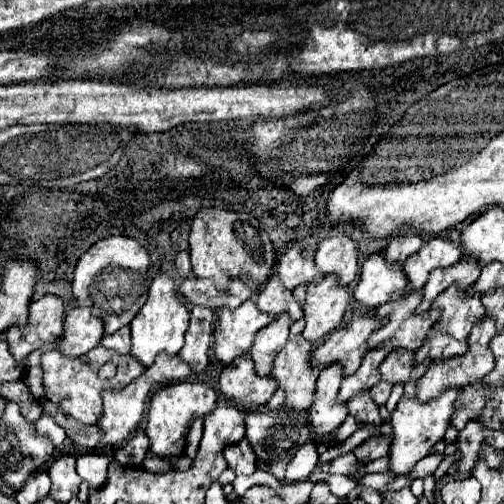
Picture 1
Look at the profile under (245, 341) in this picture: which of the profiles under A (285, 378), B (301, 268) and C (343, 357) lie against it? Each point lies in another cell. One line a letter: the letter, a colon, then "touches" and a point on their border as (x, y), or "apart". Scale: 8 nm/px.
A: apart
B: apart
C: apart

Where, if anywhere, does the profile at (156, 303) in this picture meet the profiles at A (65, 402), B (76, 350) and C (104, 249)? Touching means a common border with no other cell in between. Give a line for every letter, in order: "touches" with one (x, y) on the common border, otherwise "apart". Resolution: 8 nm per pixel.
A: touches (137, 360)
B: apart
C: touches (145, 302)

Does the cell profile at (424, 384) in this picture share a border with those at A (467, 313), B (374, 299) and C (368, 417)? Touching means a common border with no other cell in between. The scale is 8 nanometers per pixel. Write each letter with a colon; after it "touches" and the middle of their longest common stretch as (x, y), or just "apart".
A: touches (473, 327)
B: apart
C: apart

